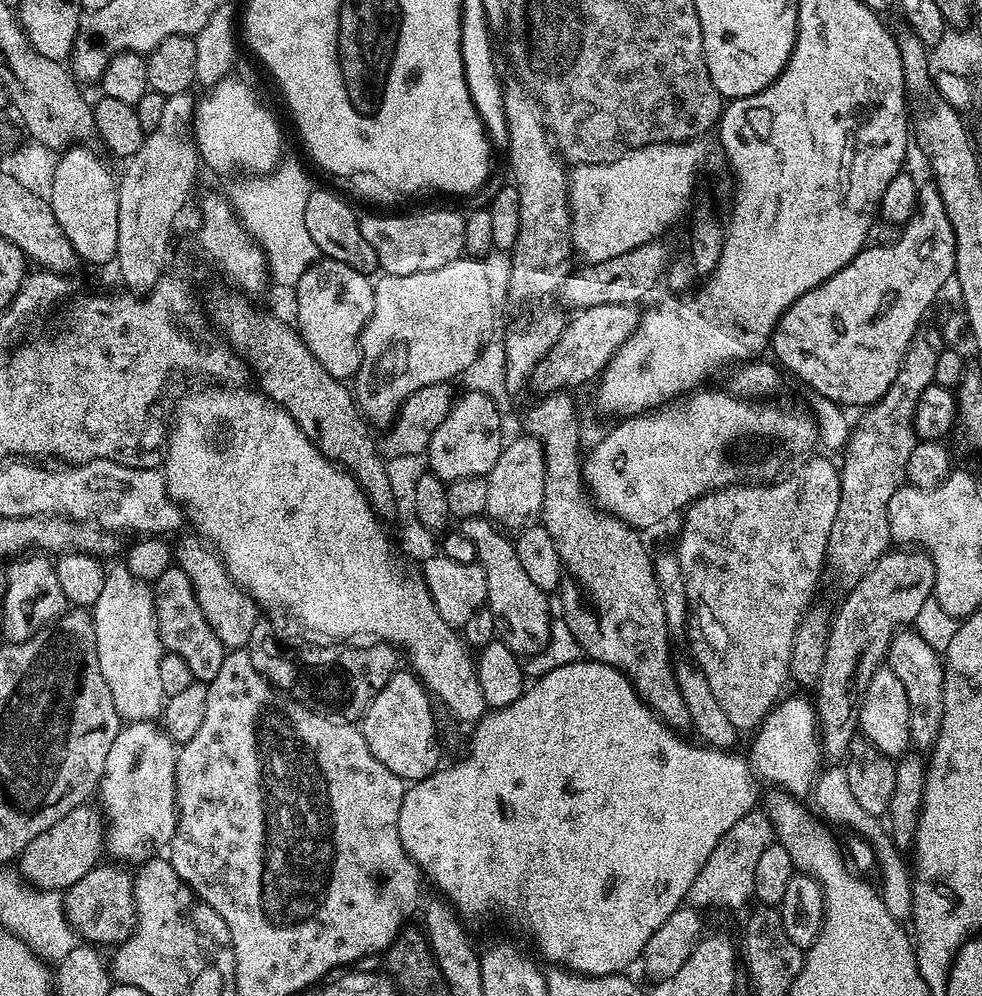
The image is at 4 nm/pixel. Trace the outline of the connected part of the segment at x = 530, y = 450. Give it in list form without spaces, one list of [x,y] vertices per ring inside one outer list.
[[[520,434],[517,440],[503,445],[498,454],[498,462],[488,471],[486,490],[487,515],[501,529],[523,530],[529,524],[541,519],[544,510],[544,487],[546,486],[546,462],[544,448],[533,436]]]

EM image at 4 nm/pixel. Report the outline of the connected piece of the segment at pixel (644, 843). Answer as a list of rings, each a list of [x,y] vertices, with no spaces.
[[[581,658],[574,661],[573,664],[563,664],[554,670],[550,670],[546,675],[533,679],[531,683],[525,687],[524,693],[518,697],[510,706],[498,708],[495,710],[485,711],[481,720],[475,721],[472,732],[472,741],[468,744],[468,757],[460,760],[457,764],[441,767],[439,770],[427,776],[425,780],[417,780],[411,786],[405,787],[404,797],[402,798],[402,810],[398,814],[398,834],[402,838],[402,846],[410,854],[412,861],[416,863],[416,867],[420,869],[425,877],[428,876],[441,888],[443,895],[448,903],[456,907],[456,911],[461,917],[468,916],[484,916],[487,912],[492,912],[497,908],[500,912],[505,912],[508,916],[513,916],[526,931],[532,935],[532,940],[536,943],[536,948],[549,961],[552,966],[559,966],[568,969],[573,974],[581,976],[614,976],[628,970],[632,963],[639,961],[644,955],[644,947],[646,942],[650,942],[650,934],[654,934],[654,930],[658,930],[658,926],[662,926],[662,922],[666,922],[666,918],[670,918],[670,914],[674,914],[674,910],[678,910],[685,903],[684,900],[689,899],[690,893],[693,891],[698,874],[703,867],[706,866],[707,859],[710,858],[710,852],[714,850],[724,834],[740,818],[757,807],[756,802],[756,780],[757,773],[748,765],[748,760],[744,756],[739,756],[739,751],[725,750],[722,748],[714,748],[705,746],[703,743],[695,742],[691,744],[688,740],[683,740],[681,733],[675,728],[671,728],[669,724],[664,723],[643,700],[640,699],[636,692],[636,687],[631,680],[624,675],[618,668],[611,668],[608,664],[600,664],[597,660],[591,658]]]

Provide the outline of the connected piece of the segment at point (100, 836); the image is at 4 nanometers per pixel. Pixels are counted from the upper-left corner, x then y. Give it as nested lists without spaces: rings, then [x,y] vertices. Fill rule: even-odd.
[[[90,804],[80,805],[27,843],[18,857],[18,870],[33,887],[63,891],[99,863],[105,831],[103,815]]]

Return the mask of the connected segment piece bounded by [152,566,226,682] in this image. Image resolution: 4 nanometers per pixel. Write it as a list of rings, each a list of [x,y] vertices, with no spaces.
[[[175,566],[166,569],[155,580],[152,597],[156,607],[156,629],[164,651],[186,658],[193,681],[214,679],[222,666],[226,649],[218,634],[214,634],[210,622],[206,622],[206,614],[202,614],[202,606],[198,606],[198,598],[194,594],[194,586],[190,578],[186,578],[186,570]]]

